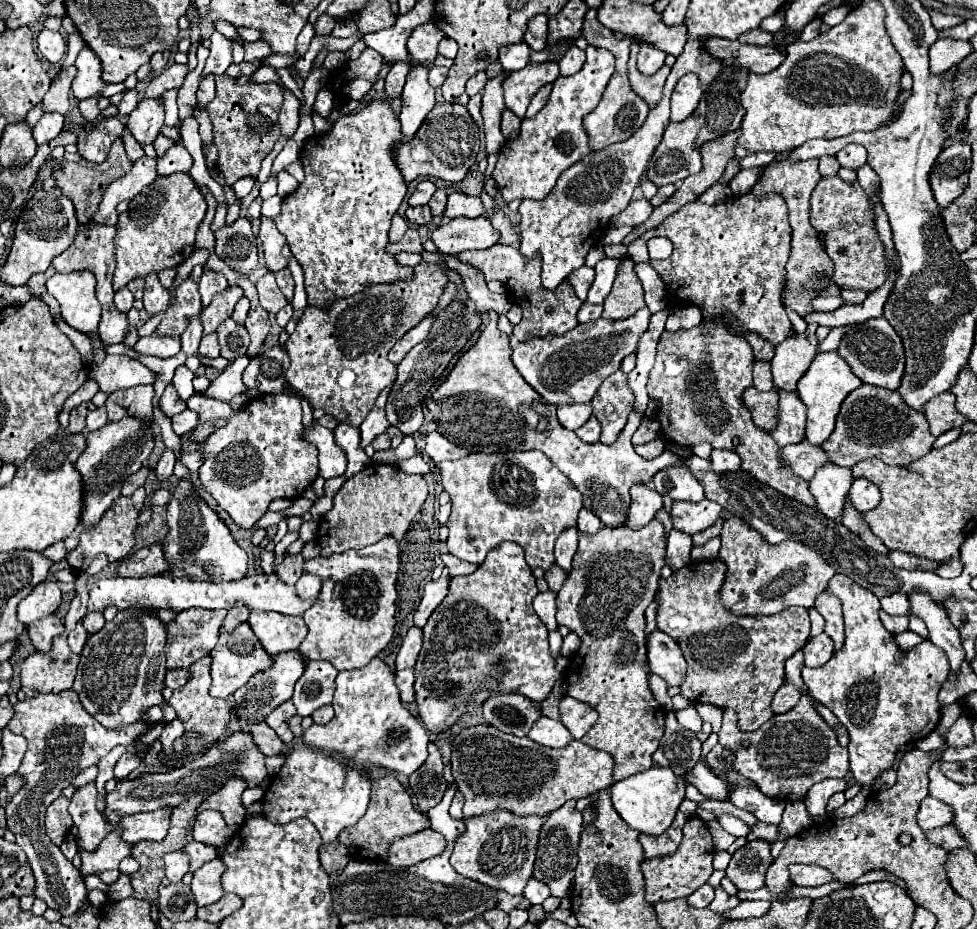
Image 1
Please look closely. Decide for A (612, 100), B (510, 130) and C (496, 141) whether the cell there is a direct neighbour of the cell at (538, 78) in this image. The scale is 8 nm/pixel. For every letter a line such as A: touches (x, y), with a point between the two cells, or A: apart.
A: apart
B: touches (513, 112)
C: touches (503, 90)

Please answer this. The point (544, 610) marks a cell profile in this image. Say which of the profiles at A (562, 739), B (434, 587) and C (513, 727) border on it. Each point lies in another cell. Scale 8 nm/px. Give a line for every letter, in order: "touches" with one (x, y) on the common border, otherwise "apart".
A: apart
B: apart
C: apart

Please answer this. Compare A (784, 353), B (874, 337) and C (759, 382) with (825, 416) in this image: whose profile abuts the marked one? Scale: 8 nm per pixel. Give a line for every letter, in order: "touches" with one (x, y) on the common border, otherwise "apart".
A: touches (805, 372)
B: touches (850, 366)
C: apart

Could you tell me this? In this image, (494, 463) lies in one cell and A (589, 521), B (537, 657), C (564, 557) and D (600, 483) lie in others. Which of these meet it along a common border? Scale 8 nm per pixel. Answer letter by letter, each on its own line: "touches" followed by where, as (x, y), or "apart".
A: touches (577, 516)
B: touches (512, 542)
C: touches (557, 538)
D: touches (547, 457)

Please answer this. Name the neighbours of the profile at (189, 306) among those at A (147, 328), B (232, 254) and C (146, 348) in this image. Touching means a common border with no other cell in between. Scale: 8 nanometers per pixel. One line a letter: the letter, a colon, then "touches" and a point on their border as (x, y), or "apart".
A: touches (159, 322)
B: apart
C: touches (167, 334)

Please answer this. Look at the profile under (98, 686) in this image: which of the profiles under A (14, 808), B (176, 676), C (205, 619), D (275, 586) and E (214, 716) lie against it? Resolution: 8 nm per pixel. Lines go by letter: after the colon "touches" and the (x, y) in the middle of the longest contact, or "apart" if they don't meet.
A: touches (96, 719)
B: touches (164, 678)
C: touches (164, 647)
D: touches (138, 605)
E: touches (173, 709)

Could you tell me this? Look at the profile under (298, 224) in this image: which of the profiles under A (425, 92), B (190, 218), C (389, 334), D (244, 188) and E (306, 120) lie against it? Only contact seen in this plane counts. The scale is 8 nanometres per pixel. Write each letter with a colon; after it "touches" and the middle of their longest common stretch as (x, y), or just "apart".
A: touches (401, 128)
B: apart
C: touches (362, 290)
D: apart
E: touches (306, 140)

